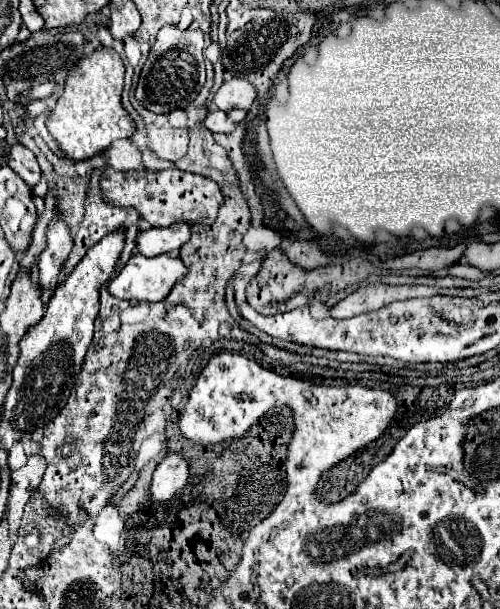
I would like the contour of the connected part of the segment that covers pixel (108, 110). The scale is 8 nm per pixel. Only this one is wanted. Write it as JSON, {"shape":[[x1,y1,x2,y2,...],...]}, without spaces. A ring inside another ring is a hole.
{"shape":[[101,47,75,63,65,79,63,93,47,117,47,129,57,139,63,153,73,161,91,159,117,139,127,139,135,131,133,119,121,107,123,61,115,49]]}

